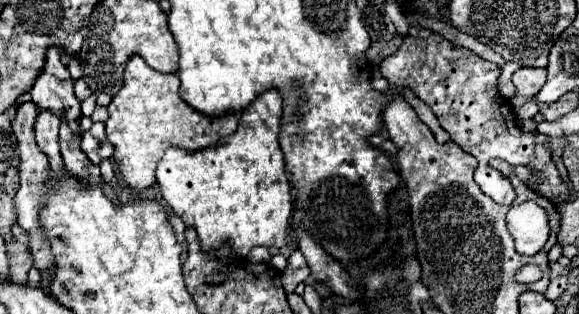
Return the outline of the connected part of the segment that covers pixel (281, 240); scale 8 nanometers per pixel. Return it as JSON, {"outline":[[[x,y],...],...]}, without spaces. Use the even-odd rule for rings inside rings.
{"outline":[[[276,89],[262,93],[242,115],[236,133],[224,137],[218,145],[188,153],[184,149],[170,147],[158,163],[156,179],[162,199],[184,221],[186,227],[196,229],[200,249],[216,257],[216,251],[224,245],[232,245],[232,255],[246,257],[252,247],[284,247],[288,239],[288,225],[292,217],[292,187],[284,171],[284,155],[278,143],[282,119],[282,95]]]}

